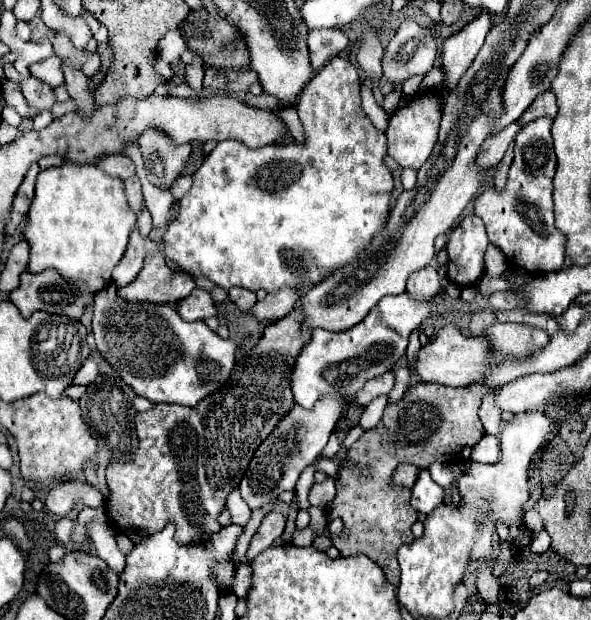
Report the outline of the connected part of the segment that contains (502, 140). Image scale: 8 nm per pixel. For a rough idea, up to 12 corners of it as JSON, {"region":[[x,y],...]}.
{"region":[[511,124],[499,136],[487,136],[475,158],[483,172],[501,162],[521,126]]}

